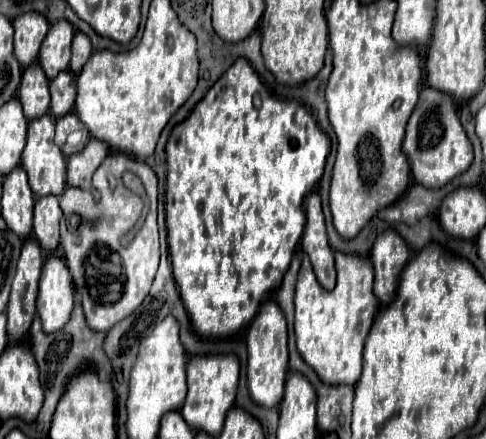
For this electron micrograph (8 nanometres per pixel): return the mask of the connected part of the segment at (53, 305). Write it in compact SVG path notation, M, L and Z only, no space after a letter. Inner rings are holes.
M54 253L46 259L36 309L42 319L42 329L46 333L54 333L62 329L74 307L74 283L66 263Z

